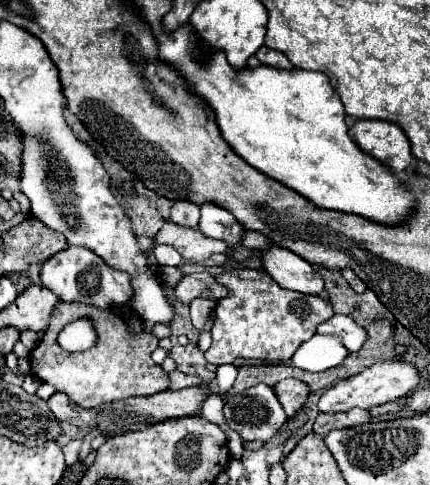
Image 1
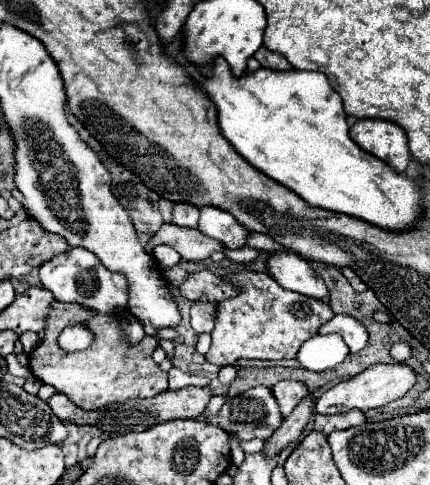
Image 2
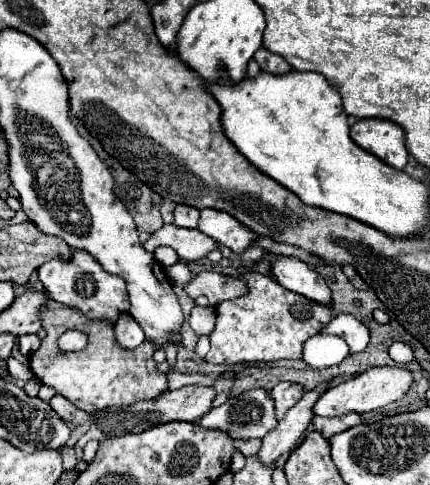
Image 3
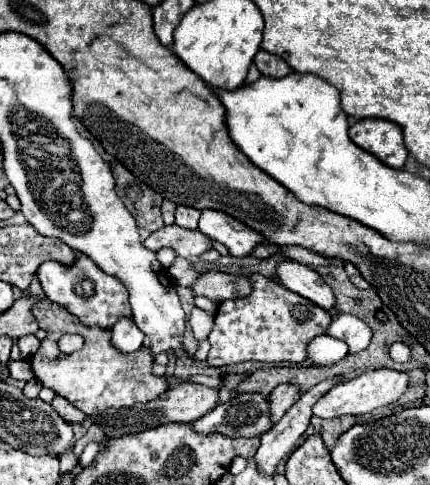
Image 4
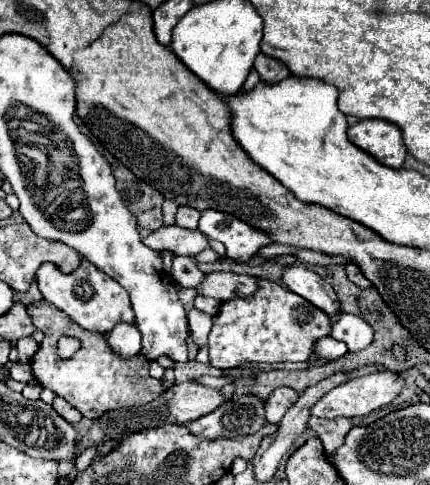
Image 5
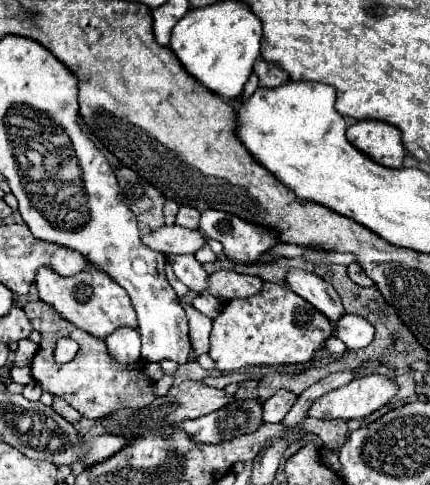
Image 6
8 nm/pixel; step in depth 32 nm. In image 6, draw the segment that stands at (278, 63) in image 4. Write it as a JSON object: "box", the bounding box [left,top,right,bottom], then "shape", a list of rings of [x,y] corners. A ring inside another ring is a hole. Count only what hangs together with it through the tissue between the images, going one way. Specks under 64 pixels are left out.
{"box":[254,58,288,88],"shape":[[[258,58],[256,64],[254,64],[254,72],[258,74],[260,78],[260,86],[266,86],[266,88],[274,88],[274,86],[280,86],[288,80],[288,74],[278,68],[276,64],[264,60],[264,58]]]}

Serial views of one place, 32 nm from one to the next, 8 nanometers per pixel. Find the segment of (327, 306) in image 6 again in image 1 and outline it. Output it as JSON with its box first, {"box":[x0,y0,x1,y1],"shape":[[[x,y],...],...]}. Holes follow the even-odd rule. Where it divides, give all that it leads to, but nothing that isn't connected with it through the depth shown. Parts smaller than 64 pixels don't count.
{"box":[260,244,324,294],"shape":[[[276,244],[260,250],[264,270],[286,290],[300,290],[306,294],[322,294],[324,282],[320,274],[298,254],[284,250]]]}

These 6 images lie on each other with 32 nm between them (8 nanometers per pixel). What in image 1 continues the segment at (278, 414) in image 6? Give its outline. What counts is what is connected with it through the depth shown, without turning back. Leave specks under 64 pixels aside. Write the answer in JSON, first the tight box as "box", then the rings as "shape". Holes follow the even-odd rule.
{"box":[274,378,310,416],"shape":[[[296,378],[280,380],[274,386],[274,392],[276,392],[286,416],[296,414],[296,410],[300,410],[304,406],[304,402],[308,402],[308,396],[310,396],[308,384],[304,384],[302,380],[296,380]]]}

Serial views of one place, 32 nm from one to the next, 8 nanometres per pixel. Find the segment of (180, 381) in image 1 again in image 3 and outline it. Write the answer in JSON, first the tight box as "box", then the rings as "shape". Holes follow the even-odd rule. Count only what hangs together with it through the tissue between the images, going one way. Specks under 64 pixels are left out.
{"box":[167,370,215,390],"shape":[[[176,370],[167,373],[169,390],[176,390],[185,385],[212,386],[215,379],[205,374],[182,374]]]}

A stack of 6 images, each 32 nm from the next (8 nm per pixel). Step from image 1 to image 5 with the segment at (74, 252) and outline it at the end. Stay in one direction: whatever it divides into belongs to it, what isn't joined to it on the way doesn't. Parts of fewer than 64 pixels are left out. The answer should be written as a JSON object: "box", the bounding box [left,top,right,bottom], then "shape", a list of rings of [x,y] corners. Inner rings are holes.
{"box":[36,258,134,334],"shape":[[[86,258],[70,274],[64,274],[64,272],[60,272],[60,268],[56,268],[56,264],[46,262],[36,272],[36,280],[38,280],[42,296],[48,302],[52,302],[56,308],[64,310],[76,324],[80,324],[86,330],[96,330],[96,332],[108,334],[108,332],[112,332],[112,328],[118,322],[134,322],[134,312],[130,306],[128,292],[112,276],[100,272]]]}

